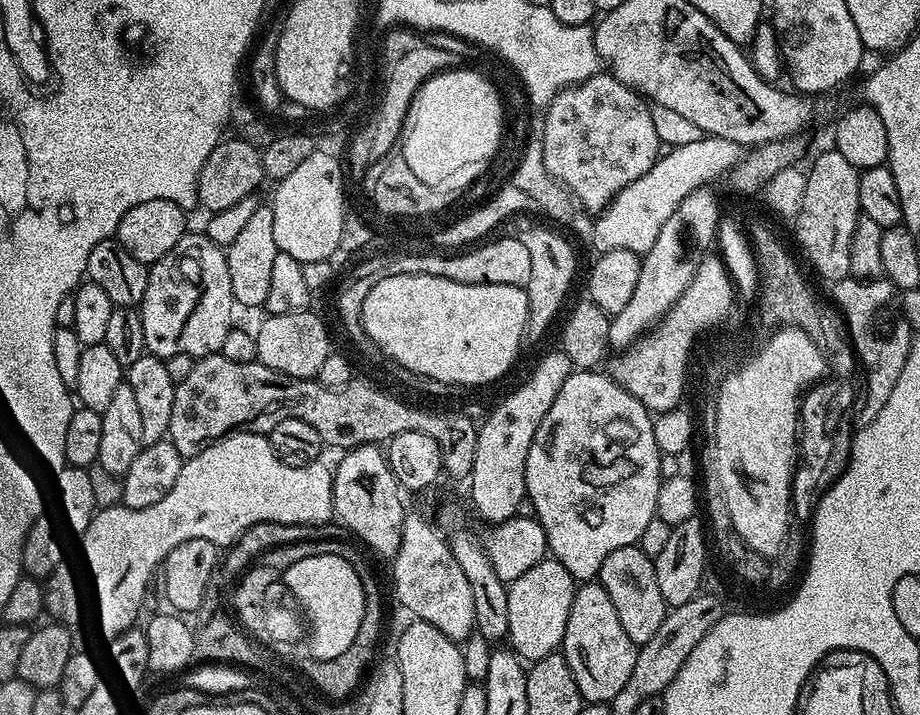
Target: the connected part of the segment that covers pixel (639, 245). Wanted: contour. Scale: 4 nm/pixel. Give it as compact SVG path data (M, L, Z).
M707 134L698 142L669 149L642 178L624 187L595 219L593 243L597 244L599 251L628 249L642 256L653 246L659 231L683 198L688 197L694 189L713 183L714 178L727 175L743 157L743 145Z

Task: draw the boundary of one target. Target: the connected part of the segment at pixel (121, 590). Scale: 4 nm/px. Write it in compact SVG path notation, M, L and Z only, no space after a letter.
M237 430L220 440L213 440L197 456L189 456L182 466L182 474L178 474L178 482L174 482L174 490L162 498L162 502L154 502L154 506L142 506L141 508L128 508L122 502L116 502L113 508L101 507L96 513L94 522L90 522L86 533L88 539L88 572L92 575L92 584L90 580L90 592L96 595L96 624L100 627L100 632L105 636L105 641L111 642L116 637L128 631L137 623L140 616L140 607L144 604L144 599L148 596L148 583L152 580L152 575L157 575L158 569L163 565L164 559L174 550L174 546L182 546L182 542L190 542L190 538L206 538L218 546L231 546L236 543L240 535L255 523L262 522L280 522L290 524L322 524L331 521L334 516L334 489L332 478L334 472L331 467L327 468L324 462L314 464L287 464L278 458L278 454L272 448L272 441L267 435L259 432L245 432Z

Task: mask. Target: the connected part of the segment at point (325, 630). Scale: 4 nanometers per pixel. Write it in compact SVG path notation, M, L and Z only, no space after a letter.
M322 554L304 556L283 569L283 583L306 617L310 629L306 640L312 643L311 655L315 659L338 658L338 654L346 654L346 650L350 650L350 642L358 638L358 626L362 626L366 598L360 581L361 573L356 572L352 563L347 556Z

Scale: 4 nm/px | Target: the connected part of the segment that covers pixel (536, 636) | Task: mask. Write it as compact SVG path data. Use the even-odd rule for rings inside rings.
M546 558L538 566L530 566L522 578L508 584L510 626L507 639L512 650L524 662L535 662L557 651L564 643L566 622L574 602L578 584L555 558ZM512 640L512 641L511 641Z

